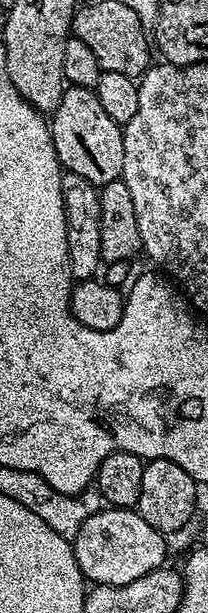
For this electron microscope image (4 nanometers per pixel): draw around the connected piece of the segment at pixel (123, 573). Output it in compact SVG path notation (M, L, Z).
M104 506L98 514L82 522L71 546L85 581L126 586L126 582L134 582L134 578L142 578L156 568L165 567L164 555L168 548L164 540L165 533L154 530L154 526L150 526L150 522L146 522L139 512L130 508Z

